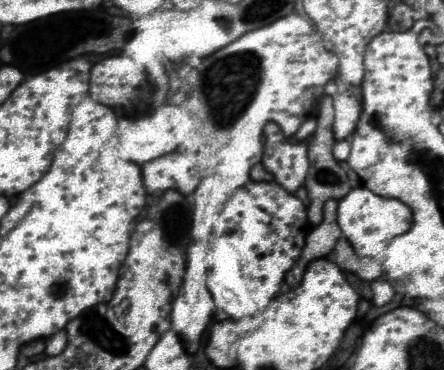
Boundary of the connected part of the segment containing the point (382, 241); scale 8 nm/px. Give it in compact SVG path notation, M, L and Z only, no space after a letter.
M360 186L350 190L350 194L338 202L337 223L358 256L378 256L396 236L410 230L412 210L400 200L380 198L368 188Z

